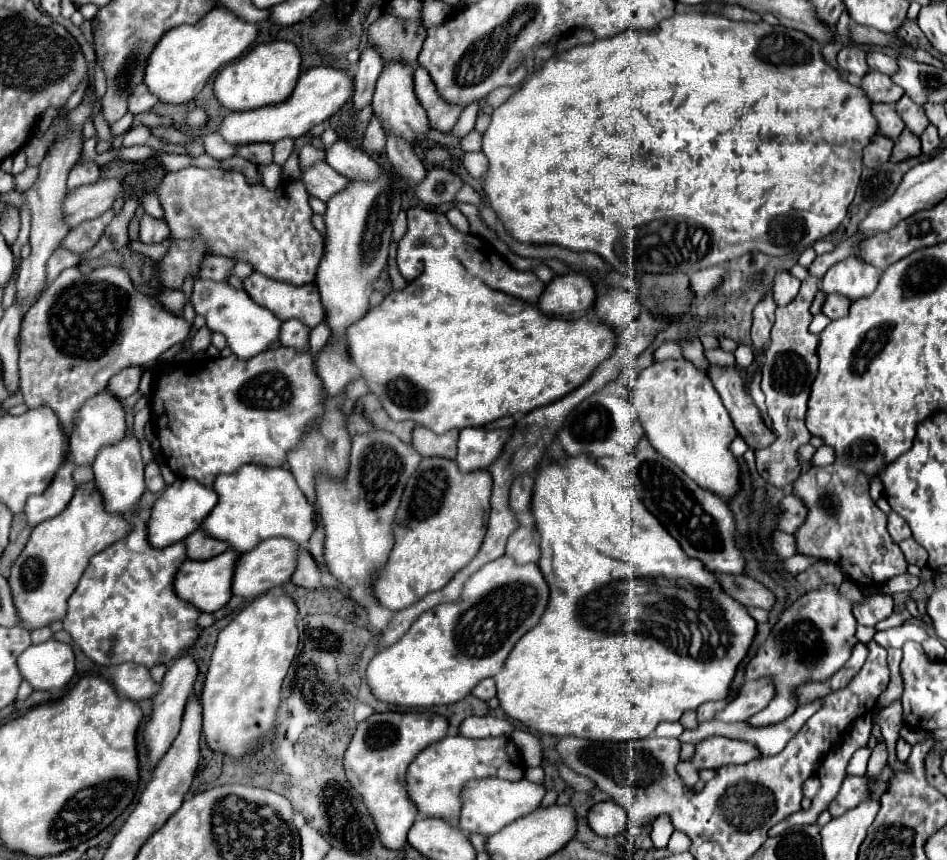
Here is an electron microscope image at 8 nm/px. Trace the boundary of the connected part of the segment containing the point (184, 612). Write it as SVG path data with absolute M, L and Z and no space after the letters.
M132 517L134 529L132 533L100 551L90 559L88 569L84 571L76 591L68 601L68 613L64 617L64 629L72 635L74 643L82 649L86 657L90 657L98 665L120 665L126 661L140 663L146 667L154 667L158 663L170 663L180 657L186 649L190 649L200 633L196 627L196 619L200 611L192 605L180 601L172 589L174 575L180 563L186 559L184 543L168 545L168 549L152 549L146 541L146 523L140 517Z

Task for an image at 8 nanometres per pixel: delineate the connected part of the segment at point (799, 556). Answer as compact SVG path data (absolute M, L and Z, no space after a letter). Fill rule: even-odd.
M796 553L794 557L790 557L790 559L786 559L786 561L784 561L784 567L786 567L790 573L798 575L798 573L806 571L808 567L812 567L814 563L818 563L818 561L820 561L818 557L812 557L812 555L804 555L804 553Z

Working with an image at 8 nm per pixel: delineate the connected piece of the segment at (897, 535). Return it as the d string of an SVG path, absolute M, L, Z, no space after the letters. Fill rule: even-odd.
M892 511L892 513L888 515L888 531L890 531L890 535L892 535L892 539L894 539L896 543L900 543L900 541L904 541L904 539L908 539L908 537L912 535L908 523L906 523L896 511Z

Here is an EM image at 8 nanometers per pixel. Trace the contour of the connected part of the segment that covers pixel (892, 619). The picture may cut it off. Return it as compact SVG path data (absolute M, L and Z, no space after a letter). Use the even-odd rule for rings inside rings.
M907 610L894 611L890 617L879 622L875 627L877 631L902 625L905 621L912 618Z

